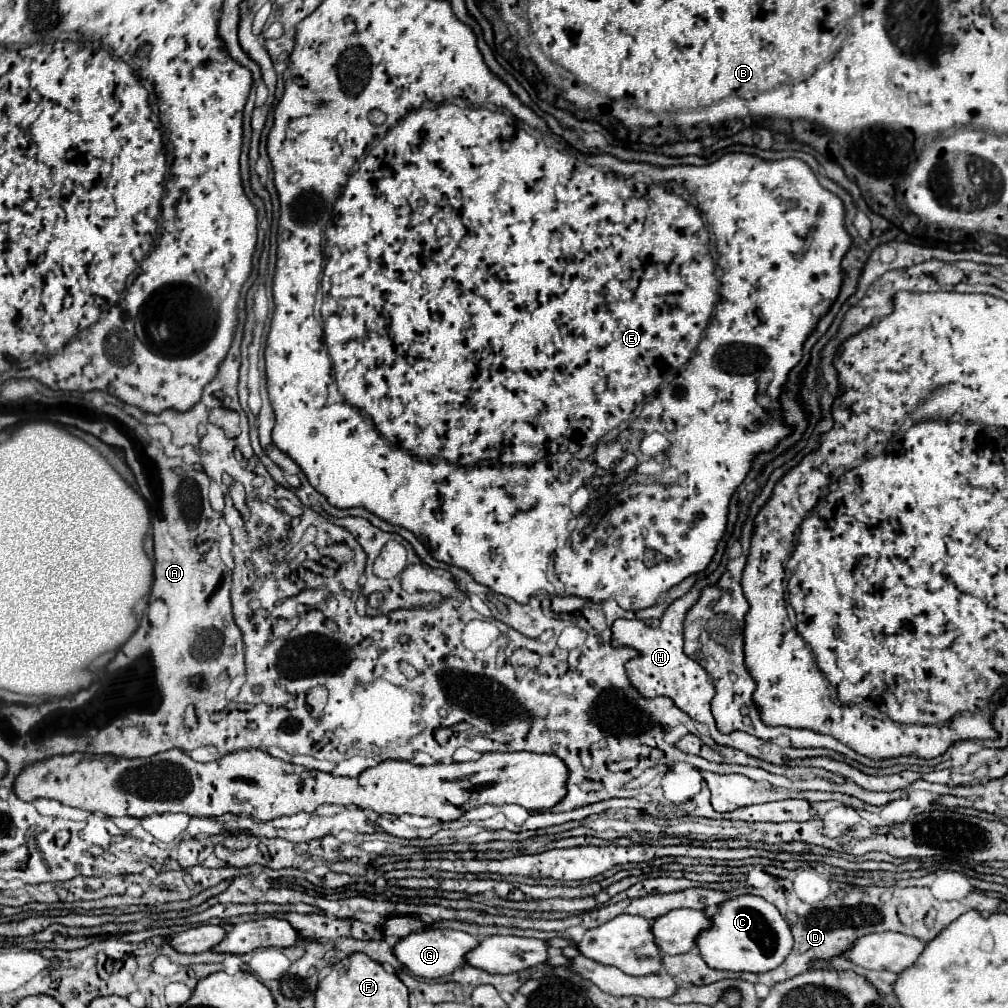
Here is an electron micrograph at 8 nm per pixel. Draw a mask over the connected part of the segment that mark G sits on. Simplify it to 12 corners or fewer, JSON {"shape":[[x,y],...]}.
{"shape":[[430,928],[394,944],[396,958],[420,978],[466,966],[478,938]]}

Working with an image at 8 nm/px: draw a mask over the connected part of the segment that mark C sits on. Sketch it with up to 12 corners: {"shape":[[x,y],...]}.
{"shape":[[760,896],[720,904],[698,936],[710,968],[770,972],[794,946]]}

